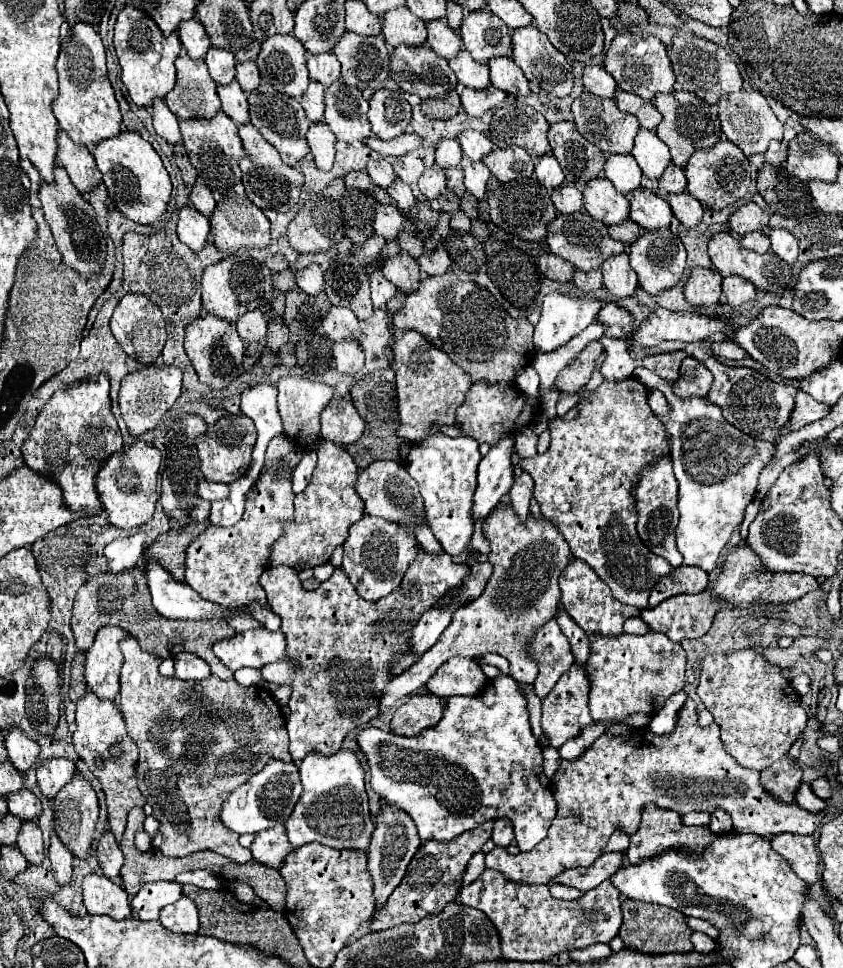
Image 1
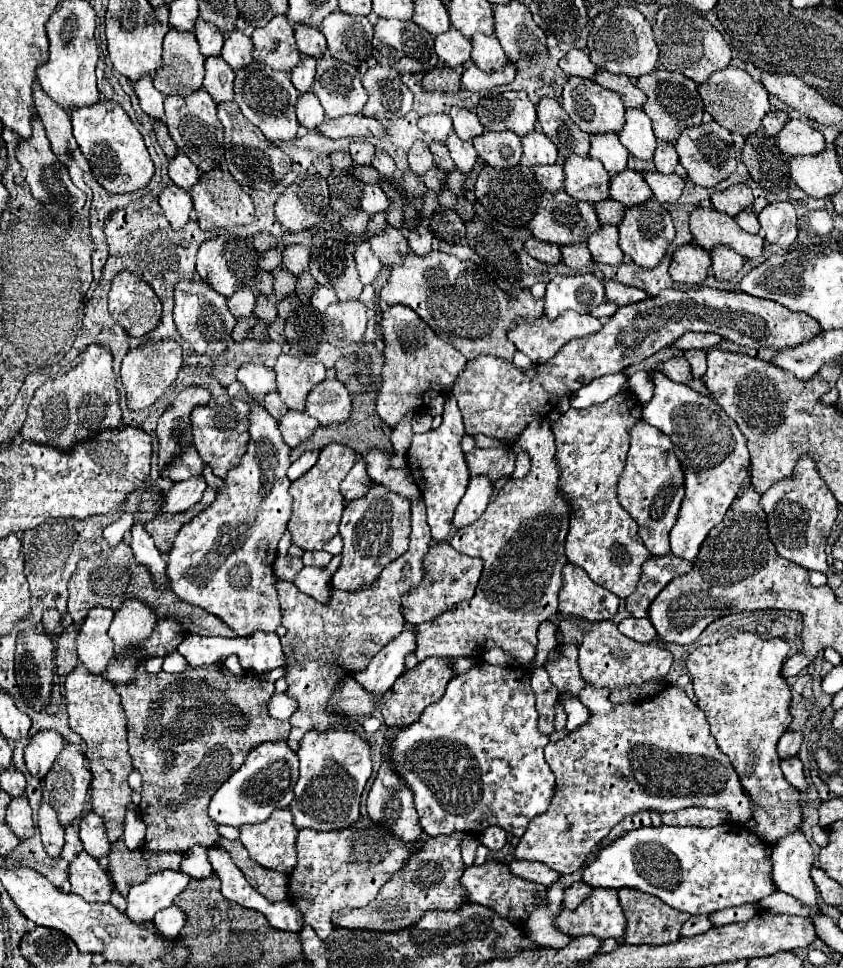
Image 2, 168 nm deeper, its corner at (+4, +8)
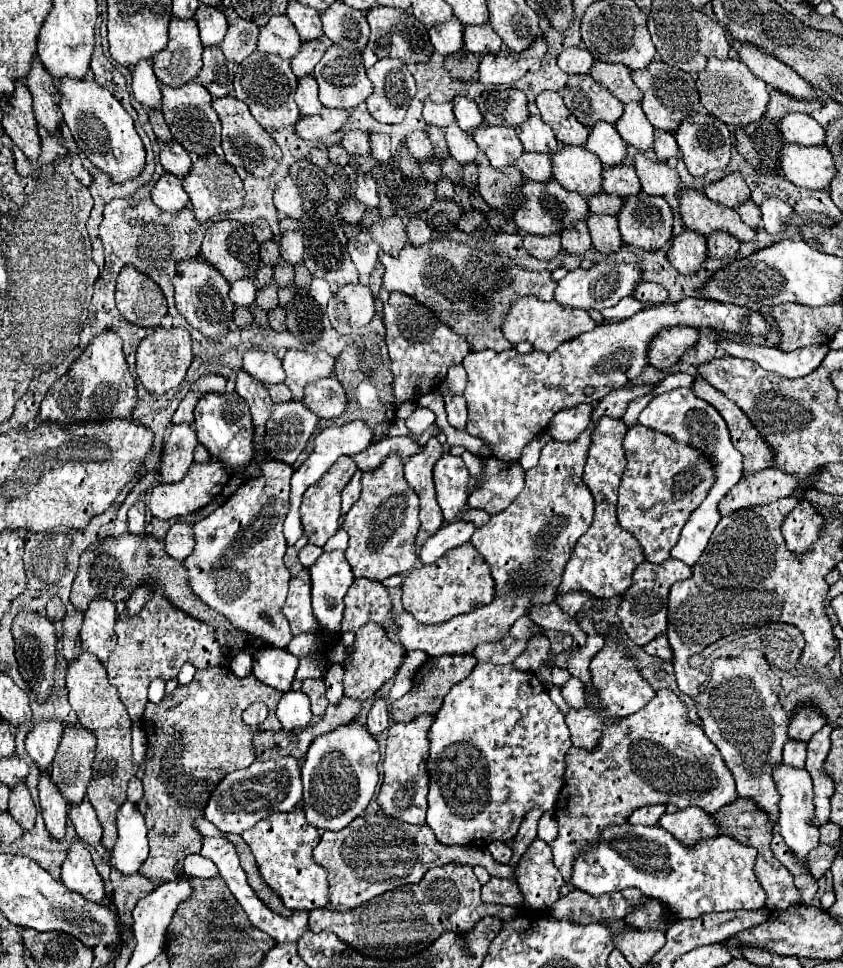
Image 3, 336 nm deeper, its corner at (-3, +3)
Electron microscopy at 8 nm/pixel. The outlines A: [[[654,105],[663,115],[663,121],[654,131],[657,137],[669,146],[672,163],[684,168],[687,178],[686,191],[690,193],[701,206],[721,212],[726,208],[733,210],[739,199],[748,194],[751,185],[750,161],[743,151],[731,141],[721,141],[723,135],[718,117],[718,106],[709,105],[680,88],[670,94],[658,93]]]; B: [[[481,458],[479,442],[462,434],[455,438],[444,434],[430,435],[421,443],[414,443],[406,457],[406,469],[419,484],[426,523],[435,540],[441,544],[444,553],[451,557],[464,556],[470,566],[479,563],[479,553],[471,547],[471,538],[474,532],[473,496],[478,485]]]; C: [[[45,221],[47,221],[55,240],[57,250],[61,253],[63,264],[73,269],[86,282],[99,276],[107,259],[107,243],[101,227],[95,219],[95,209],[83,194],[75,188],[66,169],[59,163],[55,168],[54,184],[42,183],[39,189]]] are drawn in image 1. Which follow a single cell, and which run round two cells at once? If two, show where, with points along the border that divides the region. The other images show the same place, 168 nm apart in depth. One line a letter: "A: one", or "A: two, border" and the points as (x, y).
A: two, border (720, 140), (708, 148), (696, 150), (688, 158), (684, 168)
B: one
C: one

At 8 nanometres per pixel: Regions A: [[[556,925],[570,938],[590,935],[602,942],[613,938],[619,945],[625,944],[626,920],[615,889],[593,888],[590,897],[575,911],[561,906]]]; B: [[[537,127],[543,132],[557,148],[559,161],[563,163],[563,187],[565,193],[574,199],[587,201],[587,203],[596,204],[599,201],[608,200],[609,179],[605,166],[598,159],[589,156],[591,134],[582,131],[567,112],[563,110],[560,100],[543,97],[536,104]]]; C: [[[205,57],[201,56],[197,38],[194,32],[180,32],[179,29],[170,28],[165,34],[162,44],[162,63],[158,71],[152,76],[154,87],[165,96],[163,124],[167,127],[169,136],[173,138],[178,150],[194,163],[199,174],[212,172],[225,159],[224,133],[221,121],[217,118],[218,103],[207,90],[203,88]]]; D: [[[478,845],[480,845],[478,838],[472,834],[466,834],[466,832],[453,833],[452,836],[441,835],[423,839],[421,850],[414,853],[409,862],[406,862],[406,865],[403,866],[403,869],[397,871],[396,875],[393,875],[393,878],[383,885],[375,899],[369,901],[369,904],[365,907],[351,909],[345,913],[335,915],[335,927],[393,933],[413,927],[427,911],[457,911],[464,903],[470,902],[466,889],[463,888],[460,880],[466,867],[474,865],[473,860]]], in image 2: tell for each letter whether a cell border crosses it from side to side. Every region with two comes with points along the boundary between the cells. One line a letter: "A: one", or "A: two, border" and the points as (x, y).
A: one
B: two, border (588, 156), (571, 153), (561, 160)
C: two, border (202, 88), (186, 96), (179, 94), (167, 94), (165, 96)
D: two, border (466, 834), (460, 841), (462, 862), (466, 866)

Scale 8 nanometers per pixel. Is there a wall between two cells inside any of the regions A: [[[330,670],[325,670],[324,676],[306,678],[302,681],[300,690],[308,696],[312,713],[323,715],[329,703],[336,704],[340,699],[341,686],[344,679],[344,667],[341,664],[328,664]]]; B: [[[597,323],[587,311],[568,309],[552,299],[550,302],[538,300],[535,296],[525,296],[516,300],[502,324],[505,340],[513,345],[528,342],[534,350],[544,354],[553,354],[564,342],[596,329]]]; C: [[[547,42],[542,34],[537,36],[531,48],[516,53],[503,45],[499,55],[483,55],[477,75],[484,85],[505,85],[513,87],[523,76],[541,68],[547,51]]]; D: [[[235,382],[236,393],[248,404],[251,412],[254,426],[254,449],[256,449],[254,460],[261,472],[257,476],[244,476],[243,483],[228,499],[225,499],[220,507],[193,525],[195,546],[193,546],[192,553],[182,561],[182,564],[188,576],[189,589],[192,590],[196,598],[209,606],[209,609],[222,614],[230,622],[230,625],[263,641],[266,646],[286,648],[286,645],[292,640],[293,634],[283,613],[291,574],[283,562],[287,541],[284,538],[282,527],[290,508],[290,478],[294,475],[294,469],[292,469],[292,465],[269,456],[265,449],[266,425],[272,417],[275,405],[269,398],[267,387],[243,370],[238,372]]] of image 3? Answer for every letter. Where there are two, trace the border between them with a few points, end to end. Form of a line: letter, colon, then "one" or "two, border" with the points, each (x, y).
A: two, border (324, 676), (325, 697), (330, 702)
B: one
C: one
D: one

